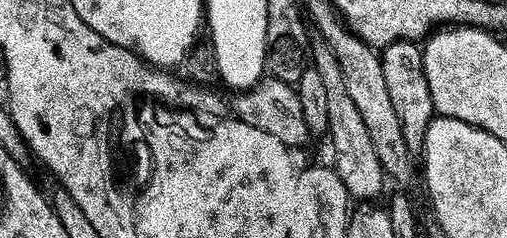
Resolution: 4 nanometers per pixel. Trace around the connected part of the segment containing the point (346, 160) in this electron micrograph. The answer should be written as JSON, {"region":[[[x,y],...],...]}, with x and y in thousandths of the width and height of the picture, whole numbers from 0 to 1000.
{"region":[[[623,168],[613,197],[613,256],[631,324],[637,332],[637,357],[643,361],[645,412],[651,420],[649,508],[649,592],[657,609],[661,676],[657,676],[659,714],[671,744],[671,756],[684,777],[690,832],[704,853],[736,853],[750,828],[763,739],[753,706],[753,681],[748,676],[746,647],[740,634],[740,609],[732,584],[732,559],[718,521],[716,492],[710,487],[708,458],[700,445],[700,424],[684,382],[682,332],[677,324],[675,277],[669,273],[667,244],[645,193],[639,168]]]}

